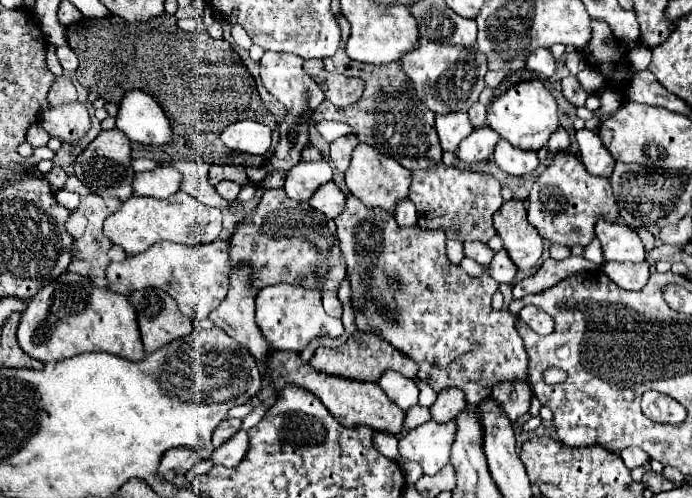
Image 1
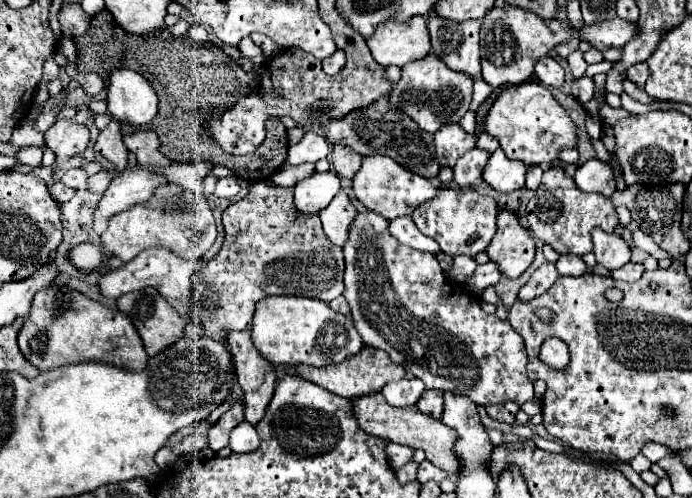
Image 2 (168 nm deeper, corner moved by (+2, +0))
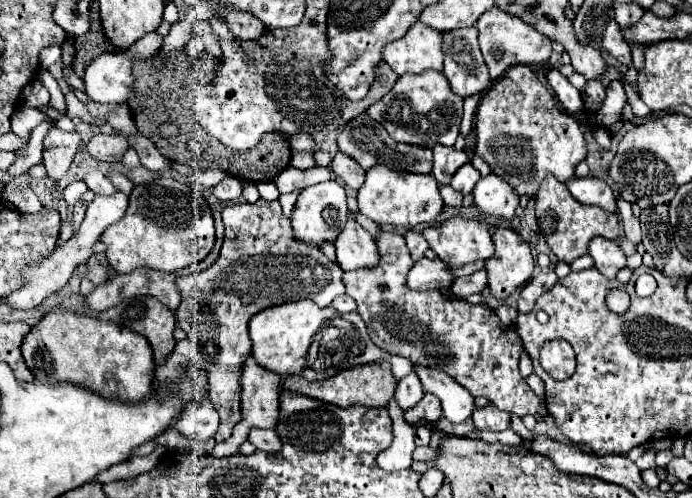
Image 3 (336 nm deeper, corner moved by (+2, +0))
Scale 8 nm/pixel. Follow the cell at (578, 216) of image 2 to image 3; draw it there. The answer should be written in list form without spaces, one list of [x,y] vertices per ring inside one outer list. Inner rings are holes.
[[[547,174],[539,186],[539,192],[535,196],[535,216],[539,232],[549,244],[551,252],[567,264],[587,254],[589,240],[593,236],[603,236],[609,240],[615,240],[619,236],[619,218],[615,212],[607,212],[597,206],[585,206],[579,200],[573,200],[567,186],[563,182],[557,182],[553,174]]]

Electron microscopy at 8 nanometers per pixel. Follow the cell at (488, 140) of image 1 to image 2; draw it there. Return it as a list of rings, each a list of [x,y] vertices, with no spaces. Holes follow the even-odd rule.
[[[473,148],[473,150],[465,152],[457,160],[457,164],[453,168],[453,180],[457,182],[457,186],[459,188],[473,186],[473,182],[481,178],[483,166],[487,164],[487,160],[489,160],[489,154],[483,152],[483,150],[479,150],[479,148]]]

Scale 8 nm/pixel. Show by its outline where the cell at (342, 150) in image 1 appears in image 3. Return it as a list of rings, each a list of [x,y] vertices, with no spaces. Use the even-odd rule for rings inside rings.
[[[337,152],[333,156],[331,170],[349,188],[359,190],[361,184],[365,182],[365,170],[361,170],[361,166],[357,166],[357,162],[353,158],[349,158],[349,154],[345,154],[345,152]]]

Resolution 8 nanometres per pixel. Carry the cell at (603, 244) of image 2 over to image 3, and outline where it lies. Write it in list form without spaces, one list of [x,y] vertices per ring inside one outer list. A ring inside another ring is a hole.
[[[595,236],[589,244],[589,254],[595,260],[595,268],[607,278],[615,278],[615,274],[625,268],[625,254],[615,240]]]

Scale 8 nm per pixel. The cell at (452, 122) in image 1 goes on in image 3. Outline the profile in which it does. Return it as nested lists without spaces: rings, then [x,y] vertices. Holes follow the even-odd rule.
[[[433,146],[433,176],[441,184],[449,184],[459,166],[467,162],[465,150],[455,150],[453,146]]]

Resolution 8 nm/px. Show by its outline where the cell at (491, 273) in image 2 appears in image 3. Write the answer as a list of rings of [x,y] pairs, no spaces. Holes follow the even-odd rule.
[[[477,270],[469,276],[459,276],[457,282],[453,282],[453,294],[459,298],[471,296],[471,294],[481,294],[487,288],[487,272]]]

